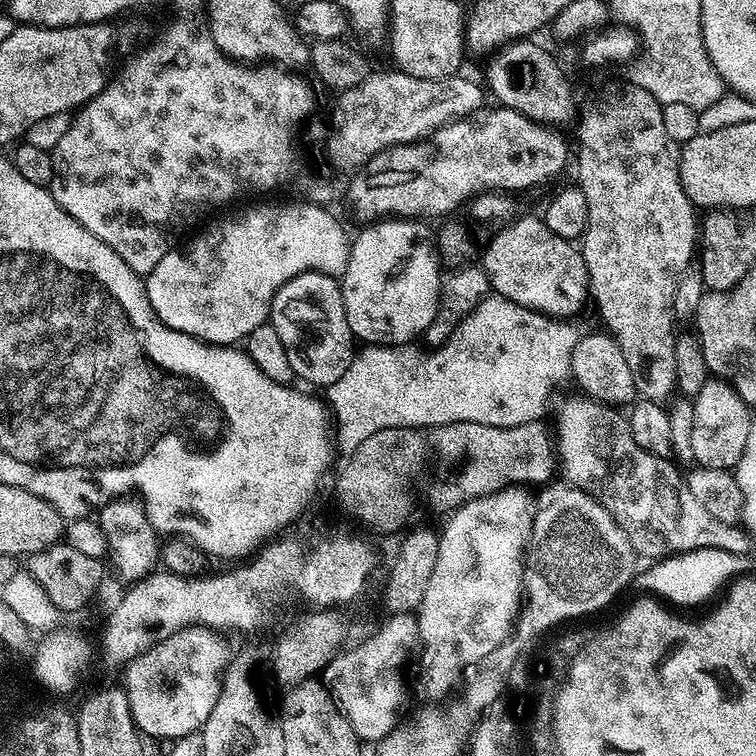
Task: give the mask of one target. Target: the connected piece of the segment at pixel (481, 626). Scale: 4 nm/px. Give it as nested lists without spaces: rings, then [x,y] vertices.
[[[524,486],[503,488],[489,496],[466,501],[447,517],[448,525],[439,533],[438,562],[434,562],[430,586],[426,586],[418,609],[420,640],[425,636],[432,640],[436,632],[444,632],[448,640],[460,640],[460,636],[468,640],[468,632],[472,632],[472,660],[476,660],[484,652],[501,646],[511,635],[524,600],[524,561],[536,510],[533,493],[528,492],[531,491]]]

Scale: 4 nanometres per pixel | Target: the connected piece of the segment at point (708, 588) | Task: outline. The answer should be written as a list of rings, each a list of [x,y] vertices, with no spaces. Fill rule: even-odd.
[[[696,550],[681,552],[676,556],[669,556],[648,567],[641,569],[634,578],[635,587],[650,590],[653,595],[668,601],[671,605],[682,604],[690,606],[698,604],[710,597],[718,588],[723,589],[732,579],[747,573],[750,569],[748,556],[724,550]]]

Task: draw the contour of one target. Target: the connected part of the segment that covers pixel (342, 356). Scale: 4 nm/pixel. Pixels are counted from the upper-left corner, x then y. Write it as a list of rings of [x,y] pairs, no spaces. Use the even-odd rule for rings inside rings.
[[[307,272],[290,278],[278,290],[272,303],[270,323],[278,330],[278,338],[282,338],[282,346],[286,346],[286,358],[290,358],[293,377],[305,380],[308,384],[327,386],[338,382],[342,374],[346,374],[346,366],[350,366],[354,355],[354,337],[346,322],[346,310],[342,302],[342,290],[337,277],[327,276],[321,272]]]

